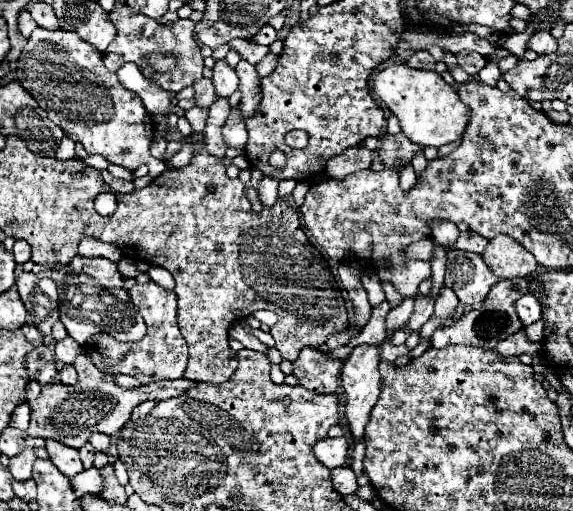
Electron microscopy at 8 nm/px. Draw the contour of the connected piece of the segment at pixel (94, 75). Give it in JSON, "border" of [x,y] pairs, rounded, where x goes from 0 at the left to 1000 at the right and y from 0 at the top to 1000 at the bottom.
{"border":[[[63,55],[28,117],[28,153],[80,215],[84,231],[115,262],[133,266],[154,301],[175,301],[192,321],[223,333],[255,321],[265,348],[290,333],[290,325],[258,297],[258,282],[269,270],[269,243],[244,188],[220,176],[202,145],[182,129],[178,106],[133,70],[133,63]]]}

